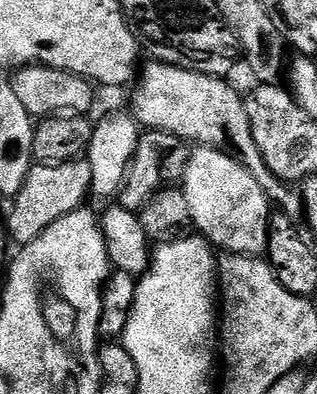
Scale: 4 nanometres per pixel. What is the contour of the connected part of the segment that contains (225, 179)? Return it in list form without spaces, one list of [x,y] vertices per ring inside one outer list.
[[[197,147],[190,152],[189,162],[183,174],[183,190],[190,208],[192,227],[204,237],[210,245],[226,253],[242,253],[248,257],[261,257],[269,247],[269,218],[271,216],[271,202],[263,187],[255,183],[255,175],[247,171],[238,163],[233,154],[224,149],[212,147]]]

